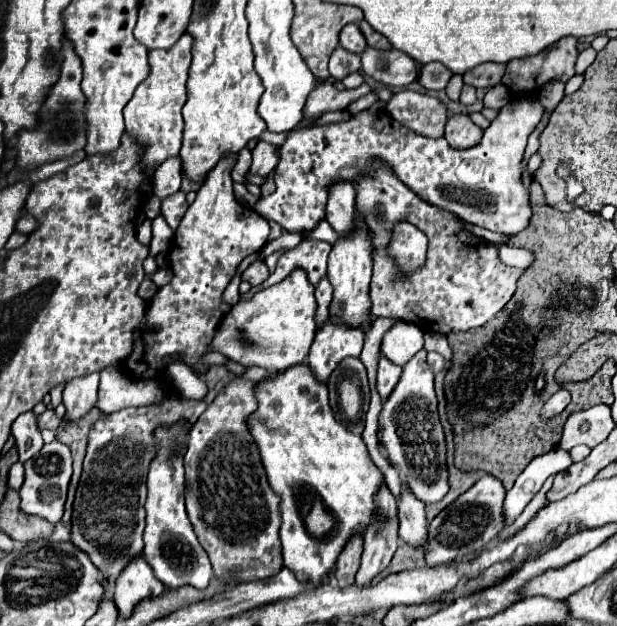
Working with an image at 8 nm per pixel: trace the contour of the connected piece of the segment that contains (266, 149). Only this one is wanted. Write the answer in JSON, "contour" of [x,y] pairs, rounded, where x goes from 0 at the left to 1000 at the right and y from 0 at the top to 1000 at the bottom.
{"contour":[[[418,225],[418,232],[408,238],[408,254],[412,254],[408,257],[408,276],[434,283],[451,260],[447,238],[451,238],[447,232],[438,232],[431,225]]]}

